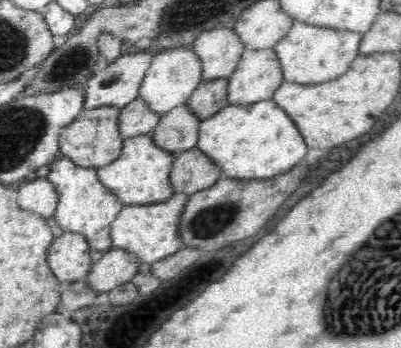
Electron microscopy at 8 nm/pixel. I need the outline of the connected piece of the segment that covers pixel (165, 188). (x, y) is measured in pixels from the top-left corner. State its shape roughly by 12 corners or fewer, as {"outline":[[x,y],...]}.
{"outline":[[149,132],[124,140],[98,179],[126,206],[175,193],[175,155]]}

